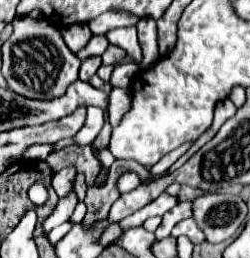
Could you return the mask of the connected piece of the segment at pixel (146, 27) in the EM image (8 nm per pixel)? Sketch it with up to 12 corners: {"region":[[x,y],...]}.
{"region":[[140,19],[142,59],[140,67],[150,67],[160,57],[156,21]]}

